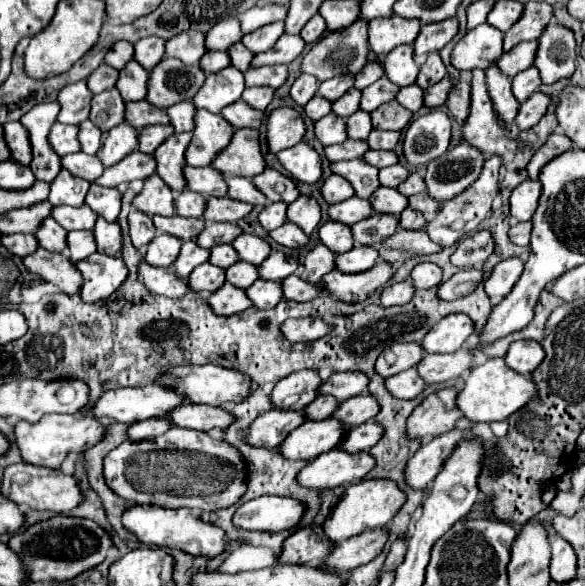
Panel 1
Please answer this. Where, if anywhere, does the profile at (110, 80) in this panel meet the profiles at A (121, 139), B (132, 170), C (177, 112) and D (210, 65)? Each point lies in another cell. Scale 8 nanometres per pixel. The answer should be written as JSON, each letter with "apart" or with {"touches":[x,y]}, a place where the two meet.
{"A":"apart","B":"apart","C":"apart","D":"apart"}

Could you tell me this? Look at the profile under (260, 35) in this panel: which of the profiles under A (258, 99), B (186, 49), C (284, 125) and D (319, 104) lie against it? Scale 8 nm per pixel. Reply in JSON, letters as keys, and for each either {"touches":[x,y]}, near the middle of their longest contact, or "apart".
{"A":"apart","B":"apart","C":"apart","D":"apart"}

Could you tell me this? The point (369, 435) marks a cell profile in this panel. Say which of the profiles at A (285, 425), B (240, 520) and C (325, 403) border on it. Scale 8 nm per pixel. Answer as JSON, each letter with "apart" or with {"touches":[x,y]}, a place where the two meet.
{"A":"apart","B":"apart","C":"apart"}

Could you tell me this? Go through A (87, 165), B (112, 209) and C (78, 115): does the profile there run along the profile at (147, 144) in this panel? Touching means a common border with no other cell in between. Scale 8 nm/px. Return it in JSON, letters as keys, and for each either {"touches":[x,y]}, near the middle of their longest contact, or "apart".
{"A":"apart","B":"apart","C":"apart"}

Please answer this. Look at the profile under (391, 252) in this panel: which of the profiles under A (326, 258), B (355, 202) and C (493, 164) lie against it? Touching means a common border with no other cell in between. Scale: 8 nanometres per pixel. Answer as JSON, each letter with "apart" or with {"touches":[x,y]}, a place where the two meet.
{"A":"apart","B":"apart","C":{"touches":[431,239]}}

